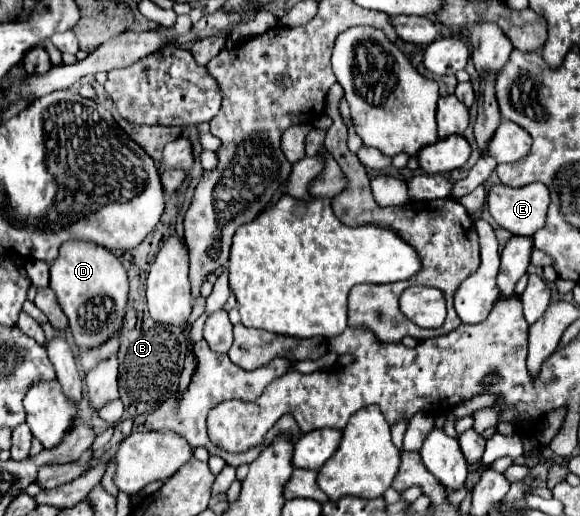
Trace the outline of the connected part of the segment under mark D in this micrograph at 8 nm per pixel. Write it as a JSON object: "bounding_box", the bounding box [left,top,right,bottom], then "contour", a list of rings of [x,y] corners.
{"bounding_box":[49,239,129,351],"contour":[[[77,239],[63,243],[57,259],[51,263],[49,287],[55,291],[57,303],[69,319],[69,329],[75,345],[81,351],[101,347],[123,329],[129,301],[127,271],[119,263],[119,259],[105,247]]]}

